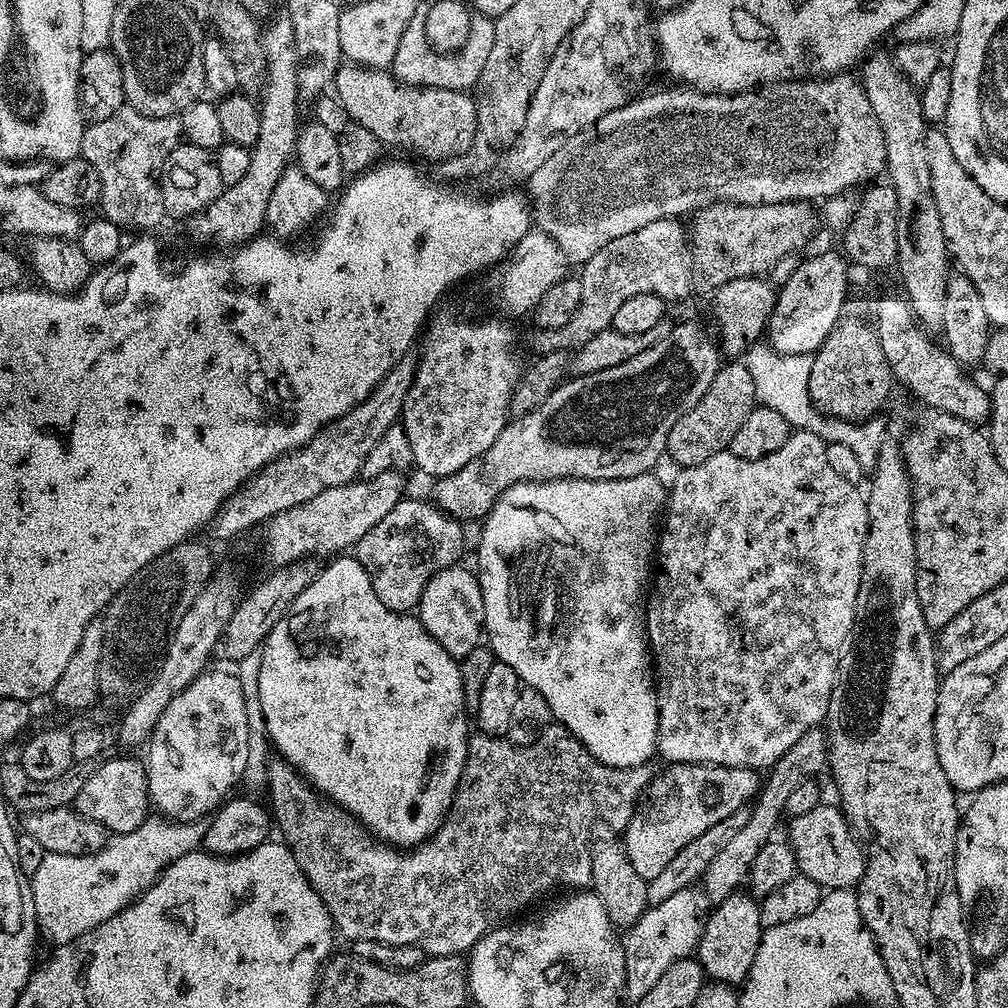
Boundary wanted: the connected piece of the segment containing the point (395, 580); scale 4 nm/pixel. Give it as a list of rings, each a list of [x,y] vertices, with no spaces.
[[[399,500],[371,530],[366,530],[354,545],[354,559],[366,570],[374,594],[390,610],[411,613],[426,590],[426,582],[442,570],[459,565],[466,545],[466,528],[441,508],[424,500]]]

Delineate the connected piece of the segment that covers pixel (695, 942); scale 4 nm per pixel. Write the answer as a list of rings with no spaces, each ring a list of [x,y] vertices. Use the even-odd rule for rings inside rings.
[[[699,887],[683,888],[678,894],[670,894],[666,902],[658,902],[645,910],[627,929],[623,937],[624,945],[624,986],[623,995],[635,1002],[653,988],[654,982],[674,966],[674,962],[687,960],[699,949],[704,933],[704,923],[708,920],[710,908]]]

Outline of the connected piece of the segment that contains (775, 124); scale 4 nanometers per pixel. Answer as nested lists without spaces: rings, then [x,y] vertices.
[[[841,74],[827,78],[809,78],[807,80],[780,80],[777,84],[766,84],[750,92],[700,92],[697,88],[672,86],[665,92],[652,92],[649,96],[637,95],[622,105],[618,110],[610,110],[596,124],[570,137],[565,144],[558,146],[538,170],[527,181],[526,187],[532,195],[532,212],[536,215],[535,227],[544,232],[562,250],[562,254],[572,262],[589,260],[606,242],[614,242],[614,238],[622,238],[622,234],[634,234],[634,230],[642,230],[642,226],[650,226],[650,222],[658,222],[665,218],[684,218],[697,210],[711,204],[781,204],[787,200],[803,200],[820,202],[844,193],[855,184],[867,185],[875,181],[876,176],[885,171],[886,146],[880,122],[870,106],[870,98],[866,98],[861,81],[852,74]]]

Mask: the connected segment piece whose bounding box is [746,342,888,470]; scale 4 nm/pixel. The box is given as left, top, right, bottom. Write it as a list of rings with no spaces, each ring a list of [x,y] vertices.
[[[757,342],[748,349],[746,363],[750,370],[750,378],[754,378],[754,390],[757,401],[770,410],[778,410],[782,418],[791,424],[793,429],[801,432],[813,432],[825,444],[841,444],[850,446],[858,457],[861,469],[871,470],[876,467],[878,454],[884,445],[884,437],[888,435],[888,425],[883,415],[877,414],[871,420],[853,422],[839,420],[833,416],[825,416],[814,406],[808,391],[810,390],[810,372],[812,356],[802,354],[782,354],[776,352],[764,342]]]

